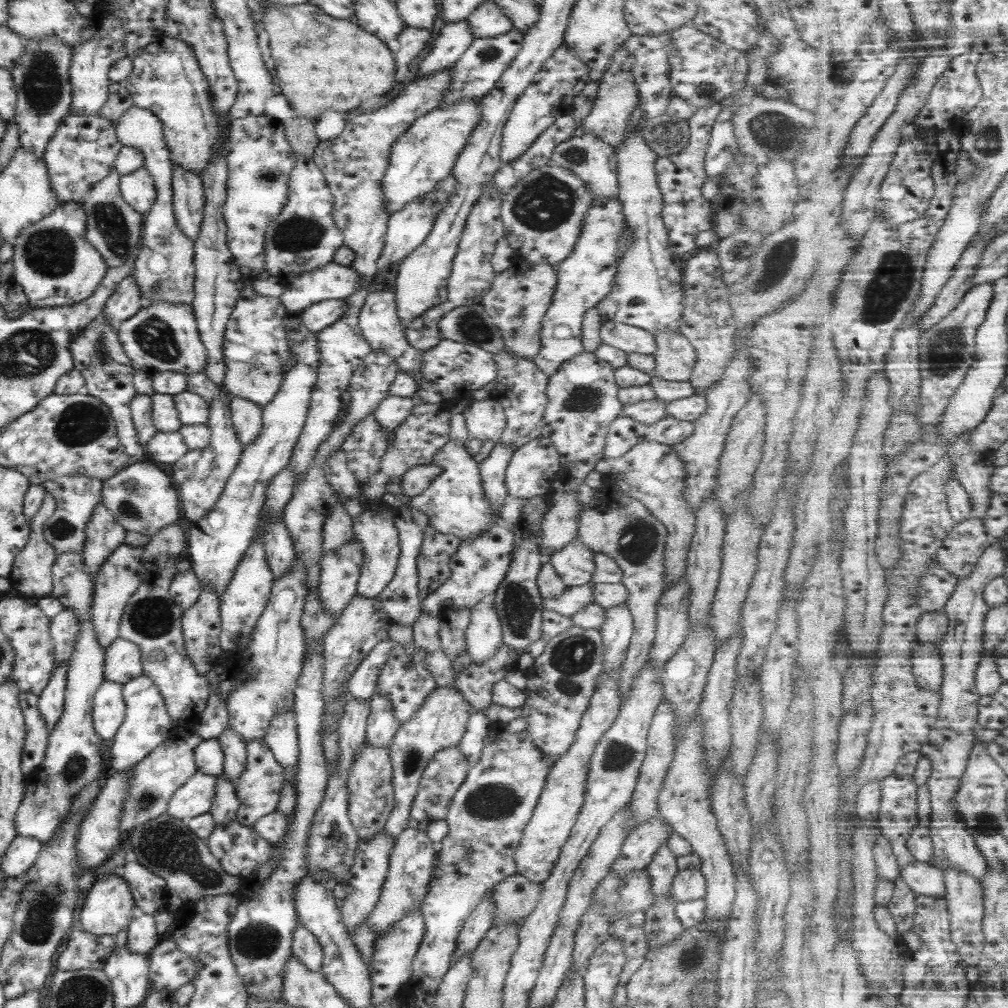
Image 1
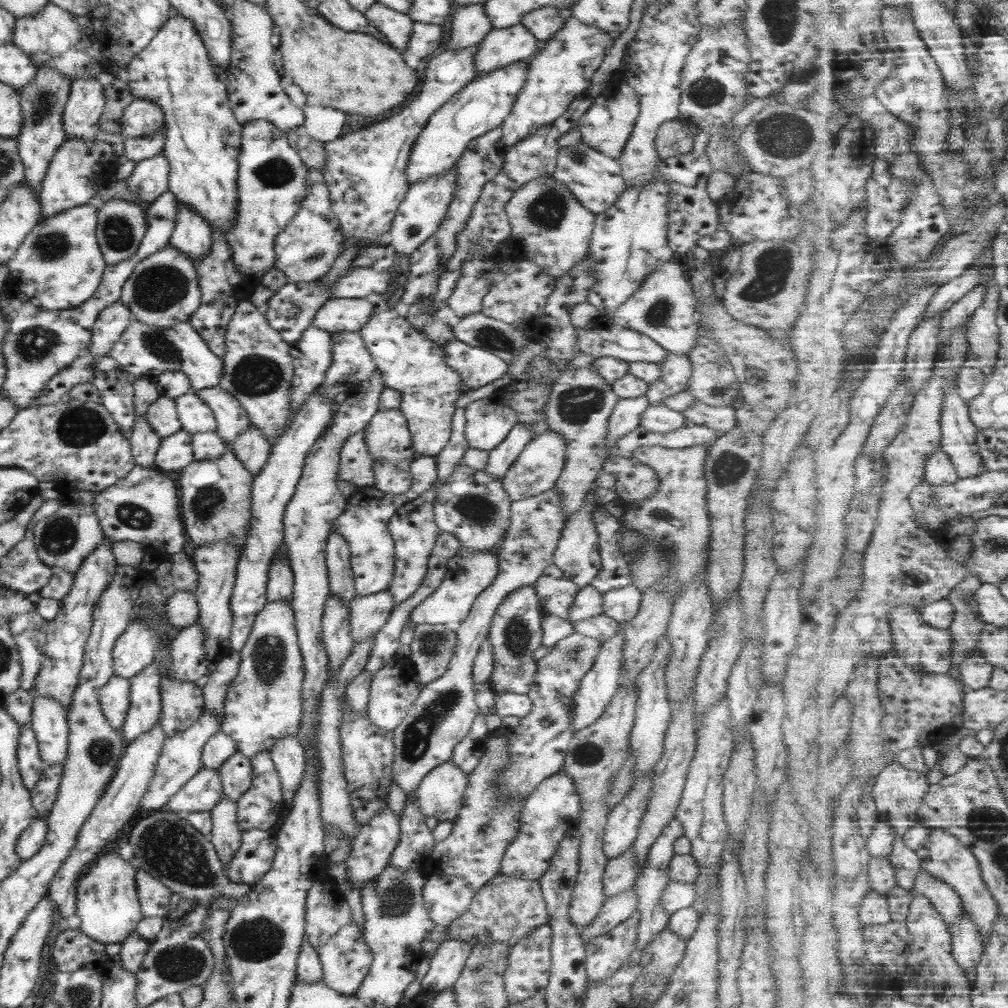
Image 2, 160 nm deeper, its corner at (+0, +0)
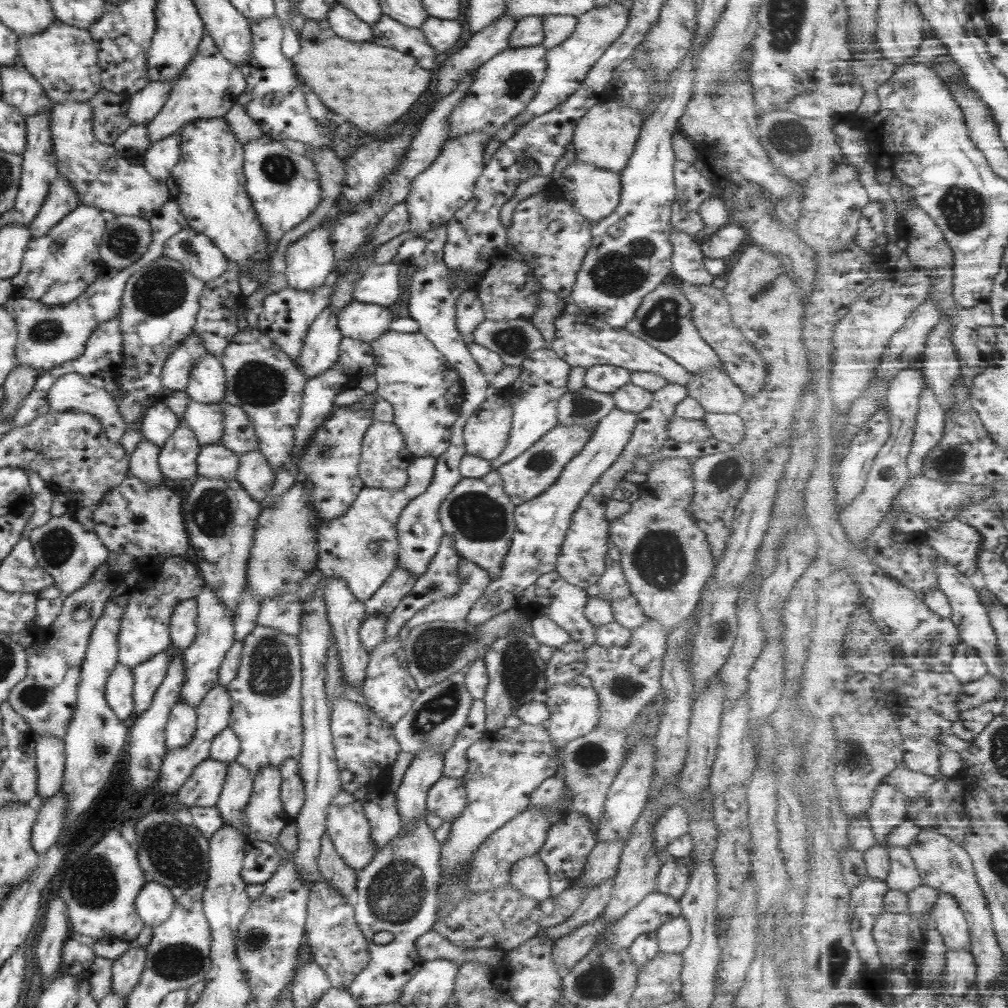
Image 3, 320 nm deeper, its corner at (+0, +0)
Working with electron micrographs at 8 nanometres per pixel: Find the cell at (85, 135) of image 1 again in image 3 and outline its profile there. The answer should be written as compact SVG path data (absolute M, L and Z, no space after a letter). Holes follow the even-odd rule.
M56 176L50 182L45 200L41 203L37 214L28 224L31 236L43 236L48 230L57 224L74 206L81 204L68 180L62 176Z

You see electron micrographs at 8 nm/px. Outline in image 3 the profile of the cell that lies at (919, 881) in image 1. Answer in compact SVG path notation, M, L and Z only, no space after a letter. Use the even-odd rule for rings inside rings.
M940 892L939 899L933 908L933 918L949 949L972 950L969 925L955 896Z

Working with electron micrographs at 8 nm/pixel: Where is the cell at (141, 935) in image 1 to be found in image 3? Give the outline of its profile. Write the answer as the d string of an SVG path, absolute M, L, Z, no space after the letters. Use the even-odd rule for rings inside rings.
M130 943L128 950L112 961L110 979L112 991L121 998L126 998L131 989L139 982L145 962L143 947Z

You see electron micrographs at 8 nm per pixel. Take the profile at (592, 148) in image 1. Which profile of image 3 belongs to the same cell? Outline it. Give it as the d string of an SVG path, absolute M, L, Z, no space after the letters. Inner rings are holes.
M575 158L563 169L561 176L552 181L559 186L559 190L564 191L561 198L571 205L574 212L592 224L609 216L617 208L620 197L620 180L617 172L595 168L592 164Z

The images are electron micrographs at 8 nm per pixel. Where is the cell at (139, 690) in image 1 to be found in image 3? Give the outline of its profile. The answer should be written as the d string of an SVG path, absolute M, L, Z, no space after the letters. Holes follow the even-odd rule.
M169 651L154 654L130 670L133 677L134 712L132 718L148 708L155 689L165 676L169 664L169 654Z

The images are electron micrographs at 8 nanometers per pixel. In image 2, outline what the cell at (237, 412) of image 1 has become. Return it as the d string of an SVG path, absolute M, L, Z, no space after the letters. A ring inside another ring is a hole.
M249 424L231 444L235 458L252 477L259 474L270 453L271 444L262 434Z

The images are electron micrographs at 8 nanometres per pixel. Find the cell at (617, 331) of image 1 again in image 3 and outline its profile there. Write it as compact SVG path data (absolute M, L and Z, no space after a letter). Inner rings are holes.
M563 314L555 320L554 330L553 342L549 344L549 349L569 367L587 369L589 366L605 364L621 367L630 373L650 372L664 378L666 382L674 382L686 388L690 382L690 373L677 365L677 362L665 357L665 354L661 354L659 350L653 349L645 341L641 341L641 338L635 338L624 329L593 328L573 314Z

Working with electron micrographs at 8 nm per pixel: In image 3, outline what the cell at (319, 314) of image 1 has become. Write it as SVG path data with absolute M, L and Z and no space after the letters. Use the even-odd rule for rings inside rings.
M351 300L337 313L337 330L342 337L371 343L390 328L391 314L385 307Z

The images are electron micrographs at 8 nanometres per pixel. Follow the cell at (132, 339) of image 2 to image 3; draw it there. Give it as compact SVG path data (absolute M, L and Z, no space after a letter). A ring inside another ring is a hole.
M205 352L193 363L184 390L190 400L203 404L224 400L224 370L218 359Z

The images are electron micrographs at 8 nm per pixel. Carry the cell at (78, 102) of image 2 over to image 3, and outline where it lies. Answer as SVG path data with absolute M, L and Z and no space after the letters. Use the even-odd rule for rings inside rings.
M88 100L57 102L50 108L49 140L56 158L57 174L68 180L81 204L147 221L154 210L170 199L168 188L164 182L153 178L142 164L129 164L127 159L115 154L112 146L94 137L91 109Z

